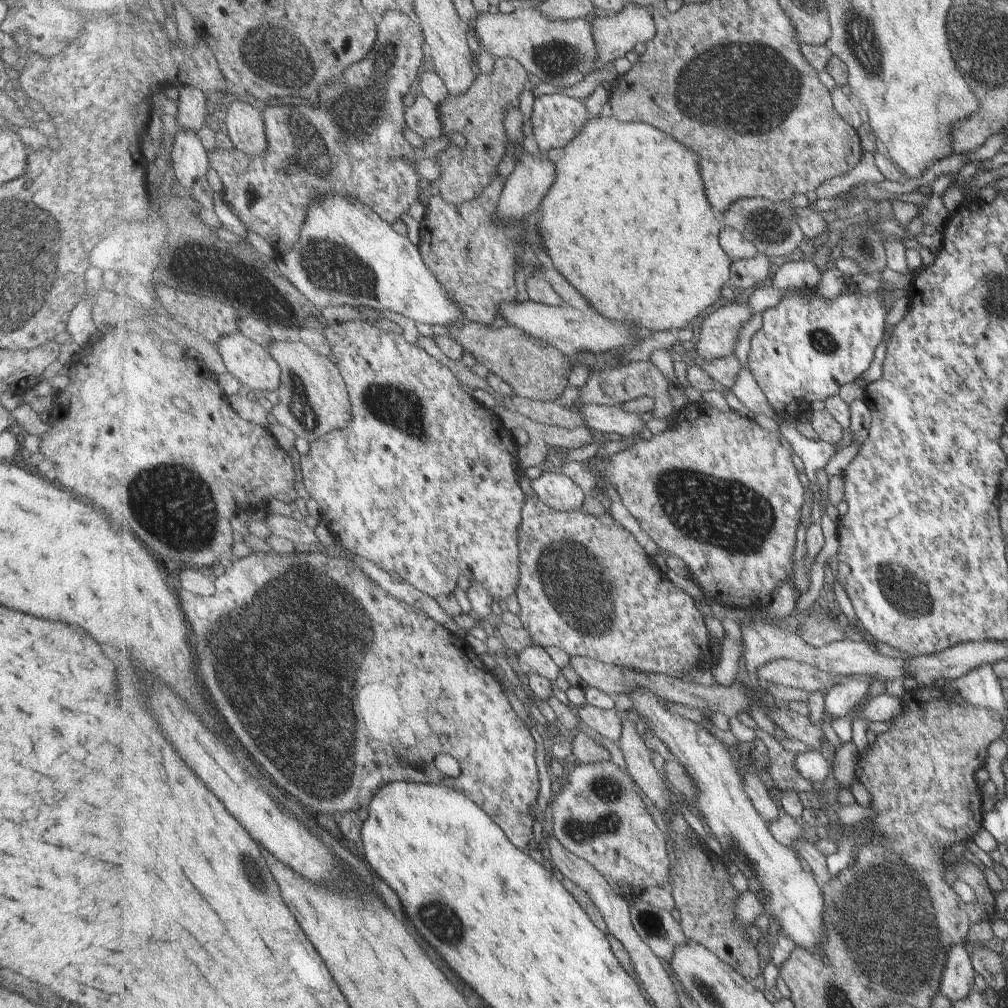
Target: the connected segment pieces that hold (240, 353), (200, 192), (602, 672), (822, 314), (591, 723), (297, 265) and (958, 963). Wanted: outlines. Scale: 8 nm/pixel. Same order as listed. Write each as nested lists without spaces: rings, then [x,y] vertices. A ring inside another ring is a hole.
[[[232,333],[219,338],[218,351],[230,373],[249,394],[267,393],[277,391],[281,386],[281,366],[279,362],[269,354],[268,349],[255,343],[243,333]]]
[[[180,128],[173,136],[171,152],[172,173],[205,210],[212,210],[212,193],[207,182],[211,168],[205,146],[193,132],[182,132]]]
[[[590,657],[571,658],[570,666],[581,677],[583,683],[607,692],[629,695],[635,681],[634,672],[622,669],[620,672],[613,664],[606,664],[599,659]]]
[[[852,286],[836,300],[825,301],[814,289],[805,289],[802,293],[783,297],[779,305],[765,310],[762,328],[751,336],[746,363],[769,402],[780,414],[783,406],[791,406],[787,410],[795,414],[801,412],[799,404],[803,404],[803,400],[808,404],[813,400],[825,401],[837,395],[841,386],[855,382],[855,378],[863,378],[863,374],[871,370],[871,362],[875,362],[875,350],[883,346],[883,334],[887,334],[887,320],[884,317],[890,312],[889,308],[895,300],[904,297],[906,291],[896,290],[881,296],[876,290],[872,295],[862,296]]]
[[[587,704],[578,708],[578,715],[591,729],[614,744],[621,738],[621,714],[616,709],[603,709]]]
[[[323,194],[317,198],[309,206],[309,214],[297,244],[285,254],[277,255],[275,260],[278,270],[319,310],[327,306],[371,306],[393,311],[415,323],[437,324],[445,328],[451,328],[457,322],[467,322],[445,294],[439,280],[427,268],[418,245],[395,232],[391,223],[357,198],[347,198],[341,194]]]
[[[967,945],[951,946],[950,954],[947,954],[946,970],[942,971],[942,982],[939,982],[939,994],[948,1003],[965,999],[972,992],[973,972]]]

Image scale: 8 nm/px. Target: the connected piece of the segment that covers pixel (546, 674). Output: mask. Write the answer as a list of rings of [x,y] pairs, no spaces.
[[[540,645],[526,649],[519,655],[515,665],[527,676],[536,673],[553,683],[559,678],[559,672],[561,673],[551,654]]]

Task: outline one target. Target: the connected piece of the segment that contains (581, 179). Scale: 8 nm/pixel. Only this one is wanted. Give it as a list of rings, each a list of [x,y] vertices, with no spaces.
[[[599,115],[590,118],[584,128],[573,138],[573,141],[565,148],[551,150],[545,154],[549,161],[556,167],[555,184],[549,190],[549,196],[543,202],[543,222],[539,222],[541,236],[545,236],[547,254],[553,258],[555,266],[567,280],[579,288],[579,292],[587,294],[586,300],[595,311],[605,319],[617,322],[634,324],[641,330],[639,334],[646,335],[653,332],[666,330],[679,331],[682,327],[692,326],[695,318],[717,304],[721,296],[721,288],[731,285],[734,260],[727,255],[720,238],[723,225],[719,215],[710,206],[706,194],[705,179],[702,178],[701,158],[698,152],[687,144],[679,142],[671,132],[663,133],[649,124],[634,122],[625,123],[612,117]]]

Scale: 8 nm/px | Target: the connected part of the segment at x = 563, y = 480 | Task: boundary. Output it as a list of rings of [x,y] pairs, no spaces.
[[[559,470],[544,471],[537,479],[530,481],[530,488],[536,496],[555,511],[575,511],[581,509],[587,495],[569,476]]]

